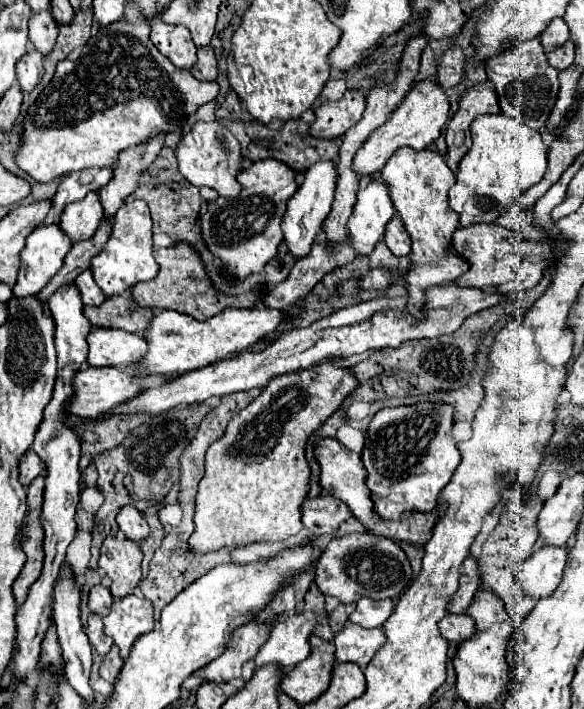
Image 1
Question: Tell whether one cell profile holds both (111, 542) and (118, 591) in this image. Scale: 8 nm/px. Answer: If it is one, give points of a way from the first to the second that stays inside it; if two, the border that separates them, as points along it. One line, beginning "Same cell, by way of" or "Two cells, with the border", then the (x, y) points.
Same cell, by way of (123, 553)

